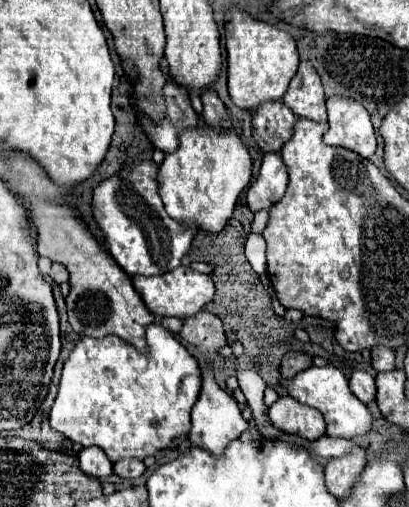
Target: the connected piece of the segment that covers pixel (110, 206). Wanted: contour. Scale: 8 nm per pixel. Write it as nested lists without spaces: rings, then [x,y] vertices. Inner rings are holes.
[[[151,159],[125,165],[93,191],[93,217],[109,253],[127,275],[157,275],[181,265],[197,233],[195,225],[183,225],[167,215],[157,185],[159,165]]]

